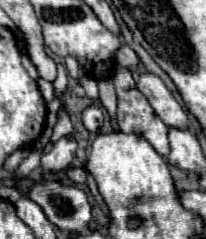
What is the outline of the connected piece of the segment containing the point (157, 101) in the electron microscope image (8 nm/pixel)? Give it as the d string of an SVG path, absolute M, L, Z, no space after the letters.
M142 72L138 78L138 90L146 96L154 112L162 118L166 126L176 128L188 128L188 118L182 110L182 106L176 102L172 92L166 88L166 84L150 72Z

